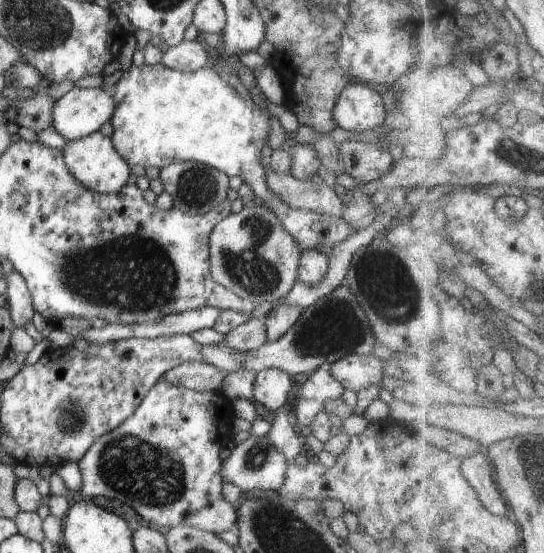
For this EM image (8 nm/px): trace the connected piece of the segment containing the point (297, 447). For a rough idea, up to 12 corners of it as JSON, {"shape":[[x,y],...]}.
{"shape":[[294,400],[275,413],[268,441],[294,463],[307,450]]}

